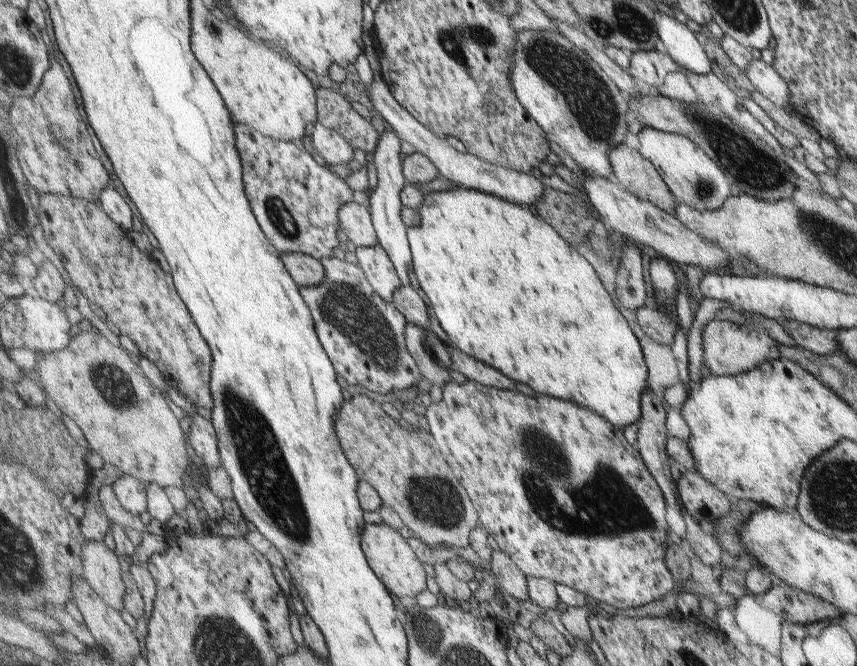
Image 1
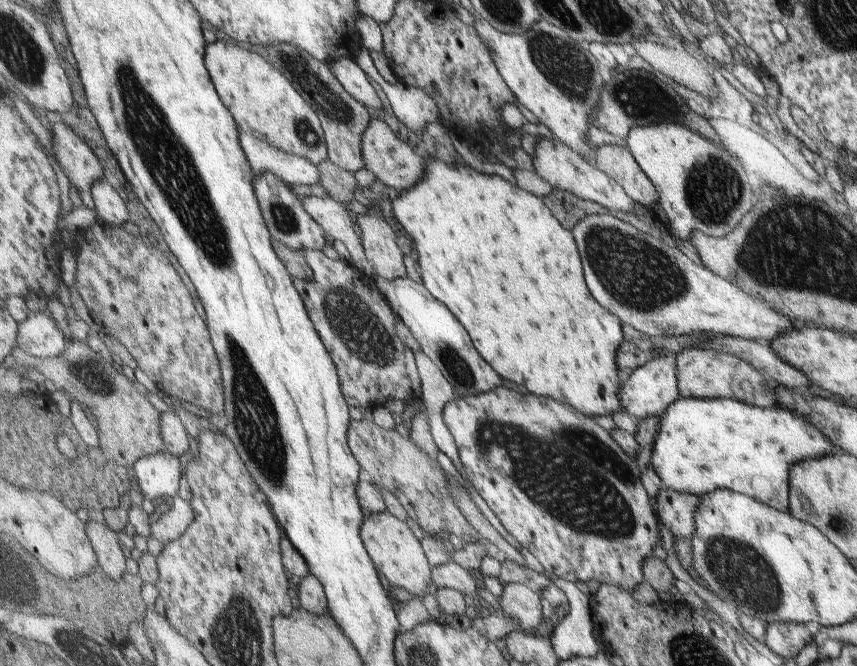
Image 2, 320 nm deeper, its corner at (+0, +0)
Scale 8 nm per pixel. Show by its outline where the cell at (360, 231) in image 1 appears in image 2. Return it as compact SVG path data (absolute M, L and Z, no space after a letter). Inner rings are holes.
M310 195L303 197L302 200L305 210L319 222L321 228L347 246L354 265L373 280L377 280L376 270L367 258L357 222L353 222L351 214L347 212L343 203L329 196L318 198Z

